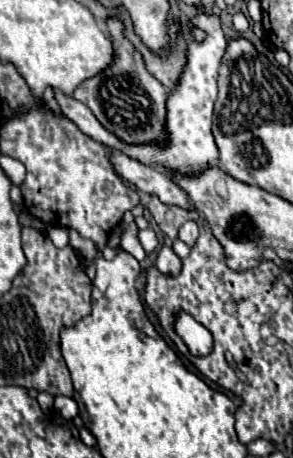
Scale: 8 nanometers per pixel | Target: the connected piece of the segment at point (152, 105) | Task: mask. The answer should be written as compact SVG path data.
M108 18L104 22L104 30L114 44L114 60L100 74L84 80L74 90L74 98L84 102L104 128L130 144L164 140L166 134L162 132L162 124L166 122L166 88L154 76L150 76L142 54L134 48L134 44L128 42L124 36L124 24L118 18Z

